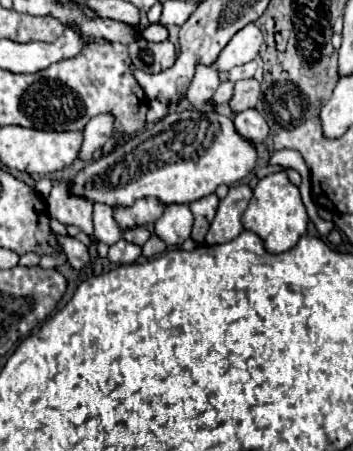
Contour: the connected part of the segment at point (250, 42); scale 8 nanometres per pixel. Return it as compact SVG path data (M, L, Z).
M251 24L245 26L243 30L239 30L239 34L235 34L235 38L231 38L231 42L221 50L219 58L215 60L215 70L217 72L229 72L233 66L241 66L251 62L257 54L259 48L263 44L263 34L261 30Z

